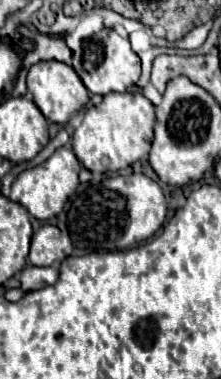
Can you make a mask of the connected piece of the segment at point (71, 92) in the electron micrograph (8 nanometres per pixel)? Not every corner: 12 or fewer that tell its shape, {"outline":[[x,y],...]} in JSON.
{"outline":[[31,66],[27,88],[43,116],[67,124],[89,102],[75,70]]}

